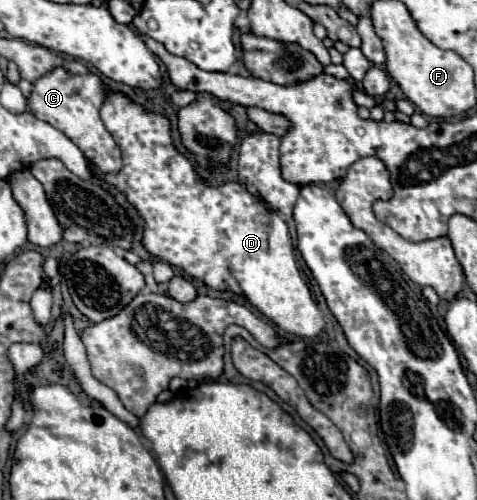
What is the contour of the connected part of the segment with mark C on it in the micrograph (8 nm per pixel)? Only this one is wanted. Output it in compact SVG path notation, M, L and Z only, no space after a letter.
M55 68L33 84L33 94L27 98L27 110L33 112L39 120L45 120L61 130L101 172L119 172L121 150L99 118L99 108L103 100L103 80L97 74L89 72L83 76L71 76L63 68Z

